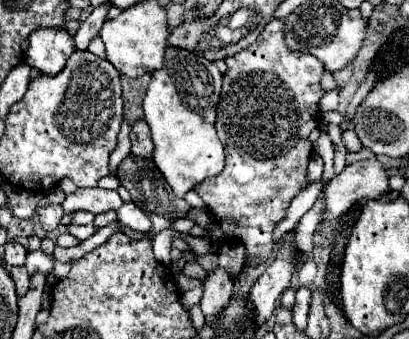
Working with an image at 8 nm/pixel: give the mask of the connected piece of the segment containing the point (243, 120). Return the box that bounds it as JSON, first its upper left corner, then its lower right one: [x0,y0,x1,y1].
[194,20,324,266]

